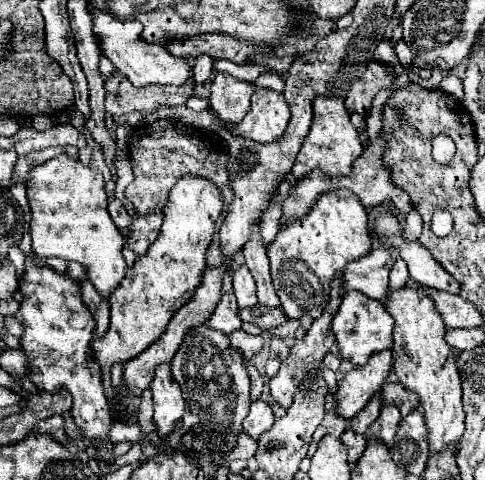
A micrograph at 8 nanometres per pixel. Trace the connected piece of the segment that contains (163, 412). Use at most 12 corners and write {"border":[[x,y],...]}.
{"border":[[170,364],[156,368],[154,422],[166,438],[186,406]]}

